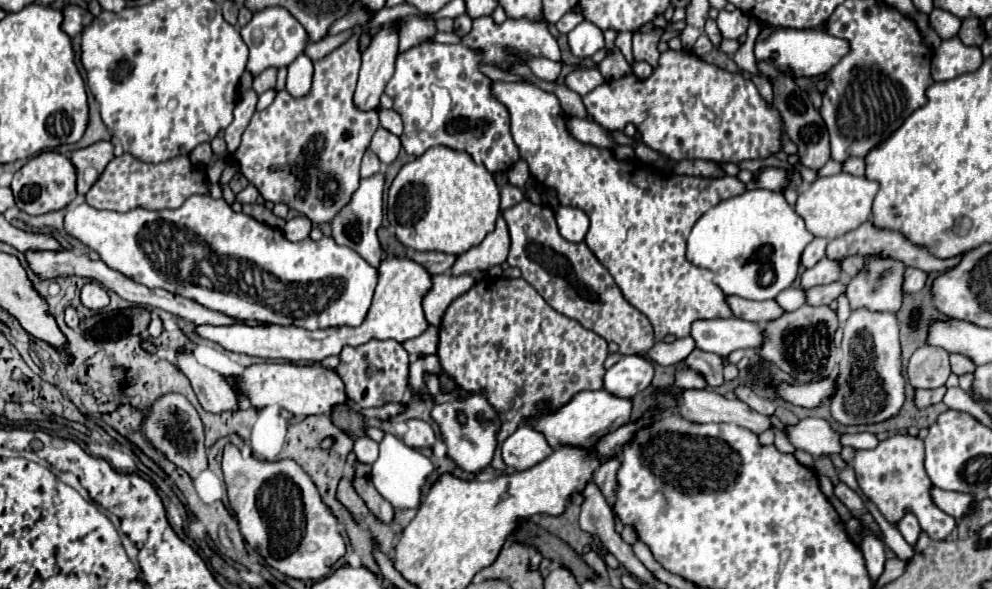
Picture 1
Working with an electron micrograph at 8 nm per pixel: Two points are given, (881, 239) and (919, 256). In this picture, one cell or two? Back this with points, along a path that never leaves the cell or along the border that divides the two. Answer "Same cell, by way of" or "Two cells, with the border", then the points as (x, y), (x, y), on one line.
Same cell, by way of (901, 253)

